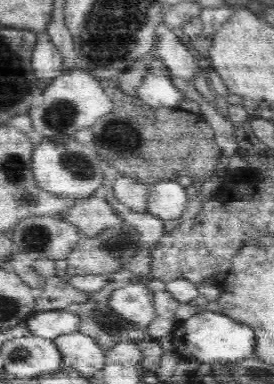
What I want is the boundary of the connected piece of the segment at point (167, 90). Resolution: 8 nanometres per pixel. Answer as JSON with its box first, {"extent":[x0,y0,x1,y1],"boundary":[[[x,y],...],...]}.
{"extent":[138,72,187,108],"boundary":[[[150,72],[143,77],[138,89],[138,99],[147,106],[161,108],[178,108],[187,97],[171,83],[171,78],[156,76]]]}

